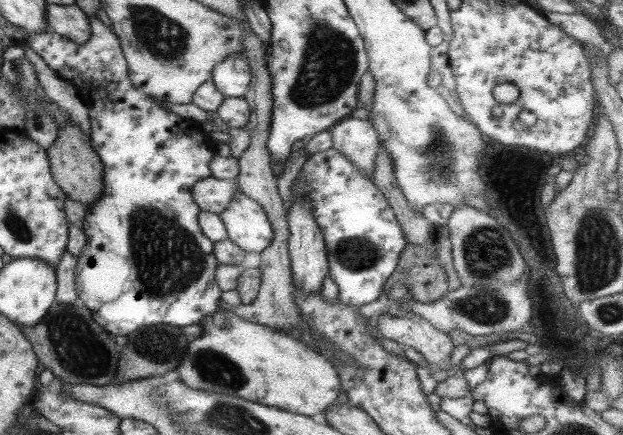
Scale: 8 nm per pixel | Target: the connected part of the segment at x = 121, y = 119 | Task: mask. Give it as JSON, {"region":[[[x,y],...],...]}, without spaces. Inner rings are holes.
{"region":[[[90,16],[90,38],[84,44],[76,44],[68,39],[64,39],[57,33],[53,34],[51,31],[43,33],[42,37],[36,34],[30,34],[26,40],[32,50],[39,54],[48,66],[52,68],[66,82],[70,82],[79,92],[83,98],[84,103],[88,107],[88,116],[90,123],[92,123],[92,136],[90,137],[91,146],[94,151],[99,155],[101,162],[104,166],[104,193],[103,196],[90,208],[86,208],[86,218],[84,218],[84,228],[88,240],[84,246],[83,254],[77,260],[77,273],[76,273],[76,292],[78,292],[78,302],[89,308],[92,312],[100,312],[102,318],[114,318],[114,320],[100,320],[95,318],[96,322],[112,336],[118,335],[126,338],[140,327],[154,326],[154,324],[168,324],[172,326],[192,326],[192,324],[199,324],[206,318],[214,314],[214,312],[221,310],[220,302],[222,290],[218,286],[215,271],[219,266],[217,259],[214,257],[214,243],[200,230],[198,225],[198,214],[201,208],[194,201],[193,187],[204,178],[211,176],[210,164],[213,157],[217,153],[216,144],[212,142],[209,131],[206,131],[204,125],[197,125],[191,119],[181,118],[180,115],[162,107],[161,102],[157,102],[148,94],[140,92],[134,88],[134,84],[128,76],[127,60],[123,55],[120,42],[114,32],[104,24],[97,16]],[[130,292],[130,314],[118,314],[118,316],[104,316],[106,312],[106,304],[118,302],[124,294]]]}

